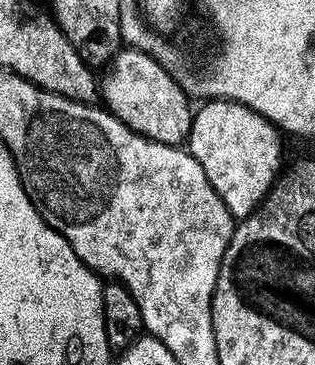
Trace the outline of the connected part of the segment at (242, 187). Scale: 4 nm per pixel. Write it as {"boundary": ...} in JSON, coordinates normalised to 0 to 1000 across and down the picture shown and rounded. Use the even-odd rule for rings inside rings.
{"boundary":[[[657,274],[641,288],[619,301],[619,326],[606,342],[606,425],[625,449],[638,449],[638,460],[651,460],[663,499],[733,589],[752,603],[787,597],[844,542],[902,463],[902,370],[835,312],[819,312],[762,279]]]}

